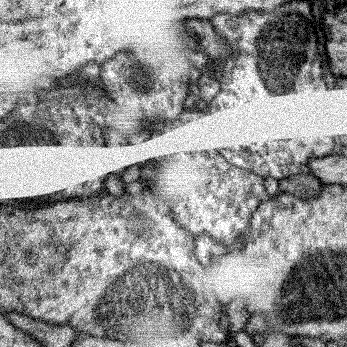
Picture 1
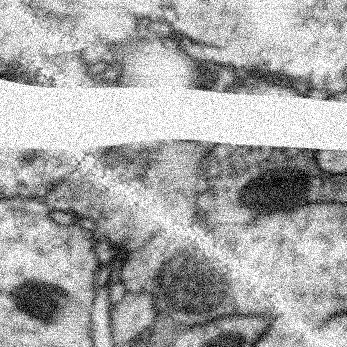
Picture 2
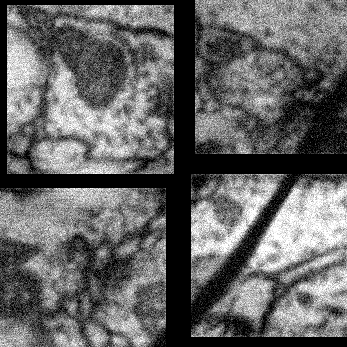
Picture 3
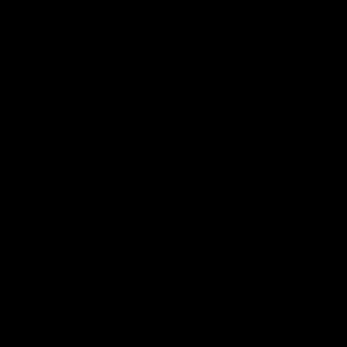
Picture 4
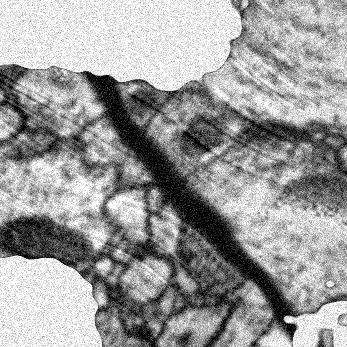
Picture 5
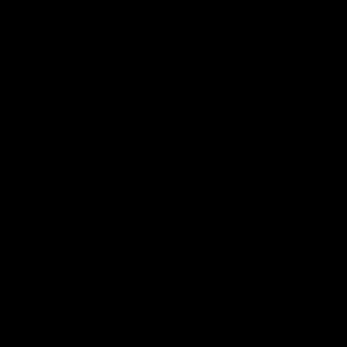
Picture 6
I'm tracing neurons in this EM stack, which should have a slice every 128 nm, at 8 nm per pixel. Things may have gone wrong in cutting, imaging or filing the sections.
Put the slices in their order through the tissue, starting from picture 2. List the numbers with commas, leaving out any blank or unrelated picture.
2, 5, 1, 3

